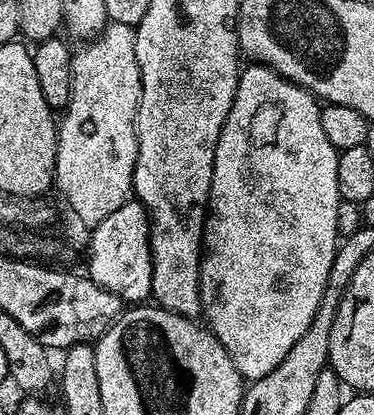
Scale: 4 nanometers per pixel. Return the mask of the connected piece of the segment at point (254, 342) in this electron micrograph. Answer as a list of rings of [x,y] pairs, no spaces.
[[[250,64],[239,73],[236,96],[232,100],[232,108],[228,112],[228,120],[224,120],[224,128],[220,132],[220,140],[216,144],[216,156],[212,164],[212,188],[210,189],[210,205],[206,212],[206,228],[202,231],[202,263],[200,264],[200,300],[202,301],[201,317],[210,333],[215,334],[220,344],[232,356],[232,364],[242,373],[243,379],[253,380],[260,376],[268,376],[284,356],[292,349],[292,344],[308,332],[308,324],[312,324],[312,316],[316,316],[316,308],[324,296],[324,288],[328,284],[328,272],[332,272],[332,260],[336,256],[336,248],[340,241],[338,234],[338,185],[336,184],[336,164],[339,151],[334,149],[332,140],[324,133],[322,123],[322,106],[303,86],[297,86],[284,76],[280,76],[271,66]]]

